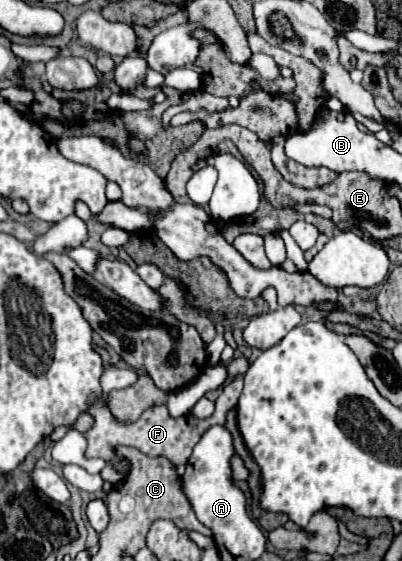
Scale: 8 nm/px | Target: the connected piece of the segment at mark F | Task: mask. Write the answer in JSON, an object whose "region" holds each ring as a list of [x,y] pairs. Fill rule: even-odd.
{"region":[[[236,377],[234,381],[230,381],[228,385],[224,385],[224,389],[222,389],[222,393],[220,393],[220,397],[218,397],[218,401],[216,401],[216,411],[214,411],[214,415],[208,417],[208,419],[204,419],[204,421],[194,419],[192,415],[180,417],[180,419],[172,419],[172,417],[168,415],[166,405],[158,405],[158,407],[148,409],[138,421],[134,421],[134,423],[130,423],[130,425],[120,425],[120,423],[112,417],[110,409],[106,407],[106,403],[100,401],[100,403],[96,403],[96,405],[88,411],[88,413],[94,417],[96,423],[94,423],[94,427],[86,433],[86,439],[88,439],[86,457],[88,457],[88,459],[100,457],[100,459],[106,461],[106,467],[100,471],[100,477],[102,477],[104,481],[112,483],[112,485],[114,485],[114,477],[108,477],[108,463],[110,463],[112,453],[114,453],[114,449],[116,449],[118,445],[136,447],[136,449],[140,449],[142,453],[146,453],[148,457],[162,455],[162,457],[170,459],[172,463],[184,465],[184,463],[188,463],[188,457],[190,457],[190,453],[192,453],[192,449],[194,449],[194,441],[198,441],[200,435],[202,435],[210,425],[218,425],[218,423],[222,425],[222,423],[224,423],[226,411],[232,409],[232,407],[236,407],[238,397],[240,397],[240,391],[242,391],[242,377]]]}

